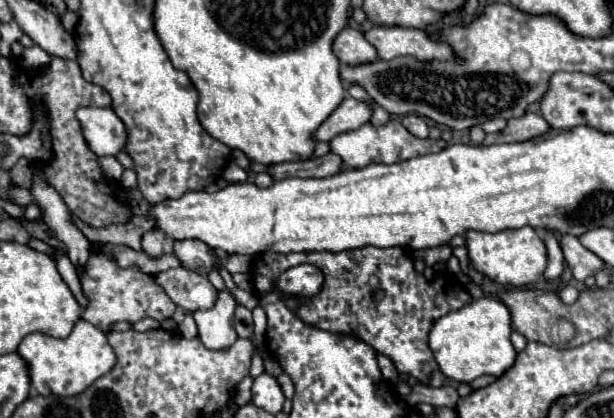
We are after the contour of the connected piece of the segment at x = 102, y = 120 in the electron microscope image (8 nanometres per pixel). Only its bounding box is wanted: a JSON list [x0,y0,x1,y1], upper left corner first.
[75,106,123,156]

